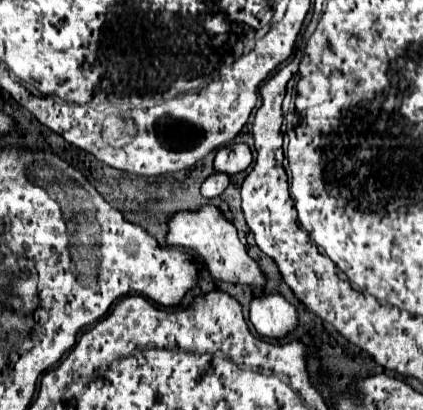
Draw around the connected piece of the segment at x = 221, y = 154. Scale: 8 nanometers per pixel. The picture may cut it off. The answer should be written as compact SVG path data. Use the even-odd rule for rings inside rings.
M229 143L221 147L215 155L215 171L223 173L241 173L251 165L251 149L247 143Z

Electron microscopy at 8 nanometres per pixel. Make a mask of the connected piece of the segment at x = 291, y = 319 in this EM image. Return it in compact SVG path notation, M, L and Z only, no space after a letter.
M281 295L251 301L251 323L263 337L283 337L297 325L297 309Z

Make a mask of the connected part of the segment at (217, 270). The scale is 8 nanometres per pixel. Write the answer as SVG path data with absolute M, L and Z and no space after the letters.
M203 205L197 211L177 211L167 221L167 245L187 247L199 253L205 269L211 273L215 281L225 281L233 285L249 285L249 287L265 287L267 275L261 271L259 263L249 257L247 247L239 241L235 225L215 207Z

